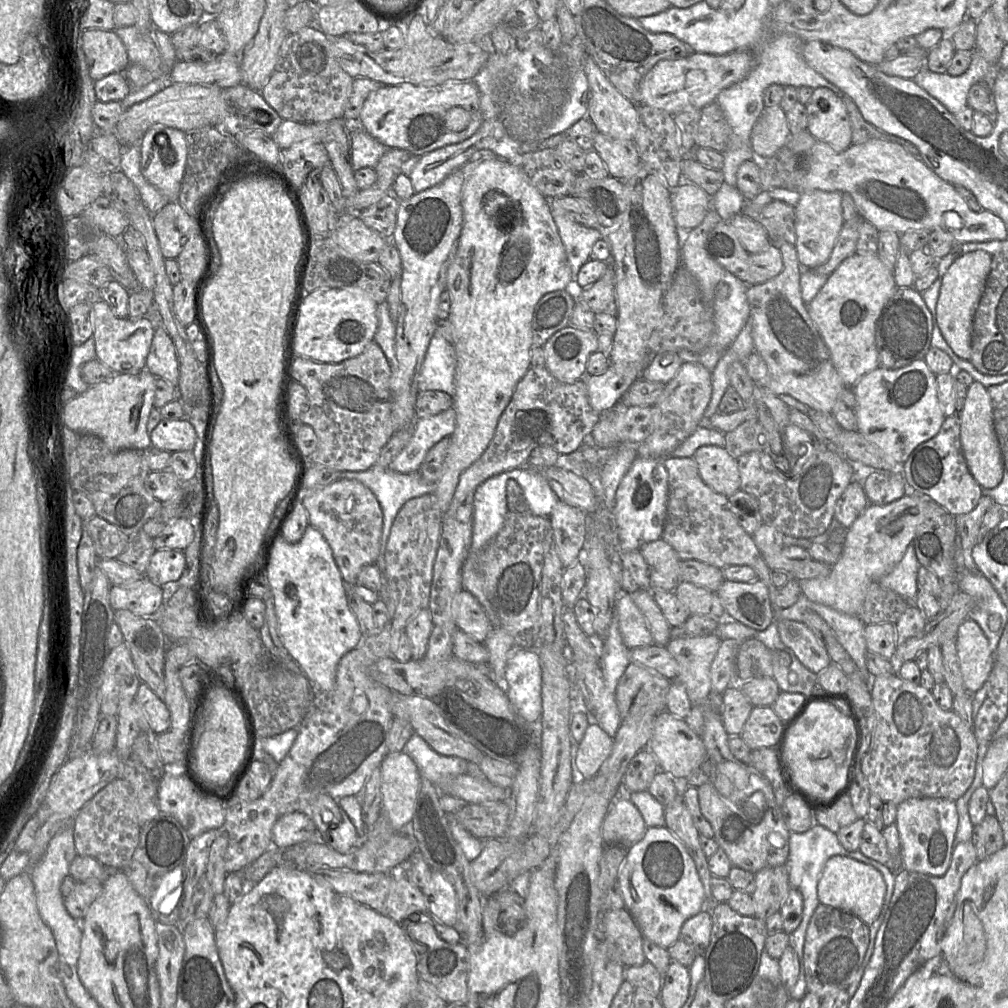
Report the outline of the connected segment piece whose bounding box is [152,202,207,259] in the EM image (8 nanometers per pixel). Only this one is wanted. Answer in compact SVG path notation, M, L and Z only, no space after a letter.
M178 202L167 203L161 210L153 214L152 218L161 252L165 259L176 259L190 238L201 236L204 242L207 241L200 219L190 216Z

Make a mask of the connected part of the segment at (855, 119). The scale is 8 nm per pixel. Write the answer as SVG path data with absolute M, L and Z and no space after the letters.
M849 96L843 97L842 100L846 106L851 123L852 144L862 144L871 139L878 139L899 143L908 149L911 153L918 153L917 148L910 142L899 137L886 134L867 122L860 112L858 106Z

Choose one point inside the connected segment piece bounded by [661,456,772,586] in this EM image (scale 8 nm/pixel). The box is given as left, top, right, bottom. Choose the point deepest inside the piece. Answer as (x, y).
(699, 525)

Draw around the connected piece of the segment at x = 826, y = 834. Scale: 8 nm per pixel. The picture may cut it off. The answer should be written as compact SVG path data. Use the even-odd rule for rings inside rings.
M815 823L811 826L809 830L807 830L804 833L790 833L789 855L786 863L788 869L788 879L789 879L790 887L799 890L803 896L803 913L802 913L801 923L790 934L791 935L790 946L793 947L794 951L797 954L799 965L800 965L800 974L799 974L798 981L795 987L793 988L793 990L791 991L789 997L800 1001L804 997L805 993L808 992L805 983L805 968L804 968L803 953L804 953L806 931L809 925L809 921L815 909L820 904L818 899L818 893L817 893L817 885L821 877L821 874L823 872L825 863L829 858L837 855L845 856L860 861L867 865L873 866L875 869L877 869L882 874L885 884L887 886L886 903L889 901L893 893L895 873L891 871L889 868L880 864L879 862L866 857L859 850L847 851L846 849L844 849L843 846L840 844L836 833Z

